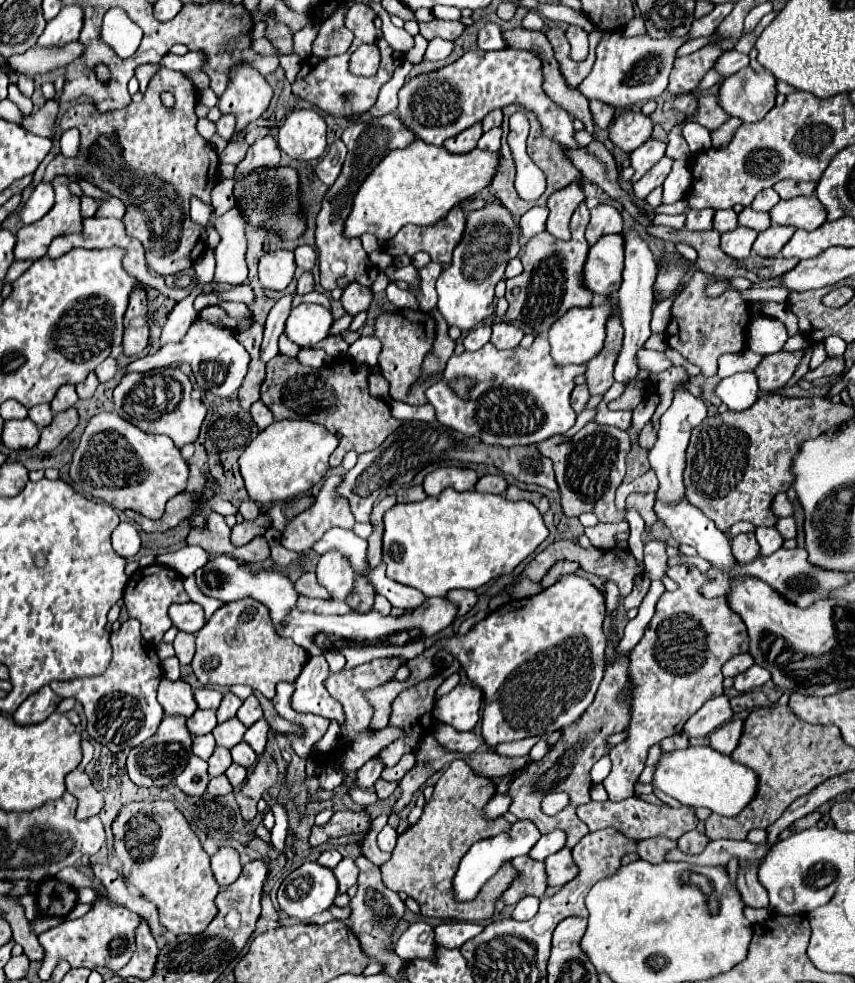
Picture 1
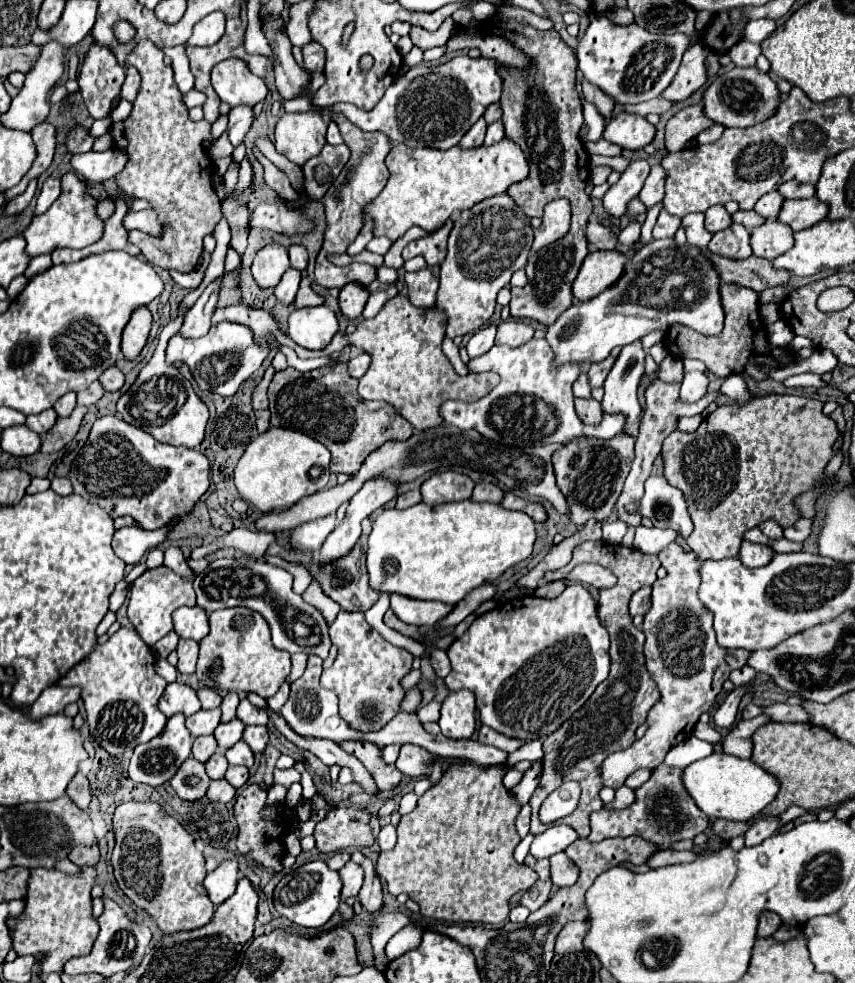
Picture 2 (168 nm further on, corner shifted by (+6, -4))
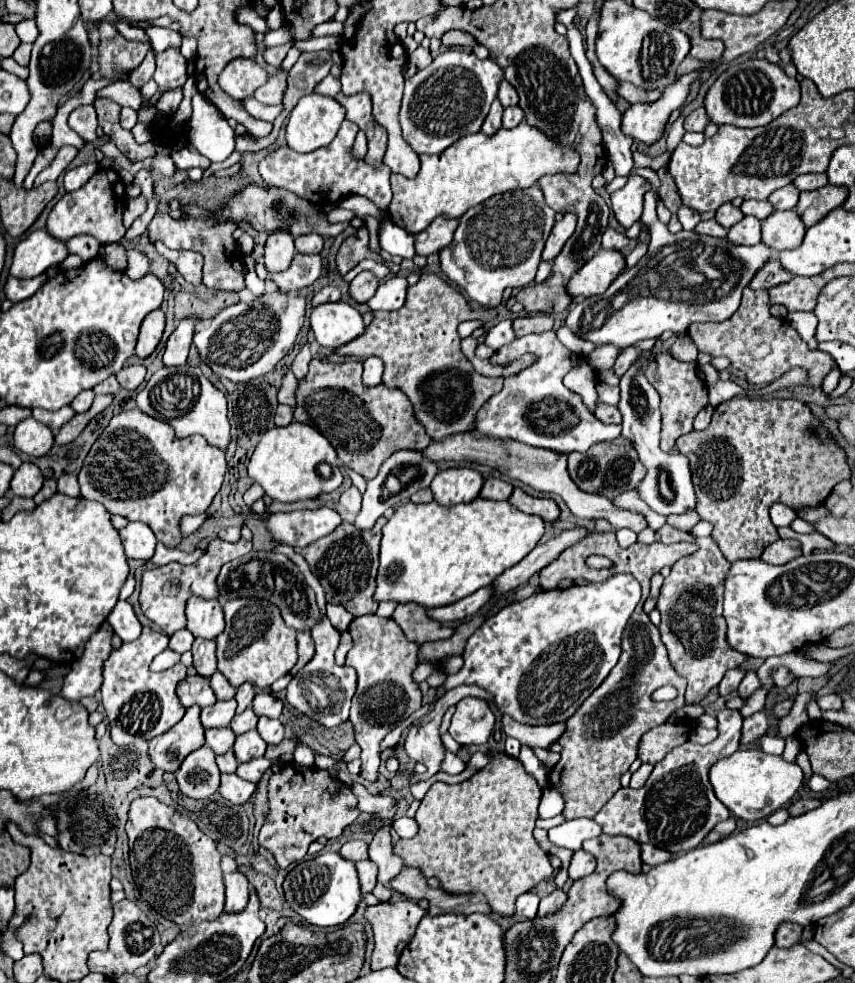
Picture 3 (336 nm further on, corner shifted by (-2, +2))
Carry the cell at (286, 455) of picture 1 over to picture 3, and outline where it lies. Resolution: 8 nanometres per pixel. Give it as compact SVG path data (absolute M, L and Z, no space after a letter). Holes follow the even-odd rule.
M291 422L283 428L271 428L265 432L265 436L259 440L249 466L247 474L253 482L261 484L265 494L279 502L297 502L297 500L309 500L317 498L323 492L331 492L339 488L343 476L337 464L337 452L335 448L311 426ZM327 462L333 470L331 478L321 478L317 472L317 464Z

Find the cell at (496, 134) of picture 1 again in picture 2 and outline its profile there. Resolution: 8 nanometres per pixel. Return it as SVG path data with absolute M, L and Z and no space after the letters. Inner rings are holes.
M497 120L493 124L489 124L487 128L487 136L485 136L485 146L491 146L491 144L497 144L499 140L505 138L505 128L503 128L503 122Z

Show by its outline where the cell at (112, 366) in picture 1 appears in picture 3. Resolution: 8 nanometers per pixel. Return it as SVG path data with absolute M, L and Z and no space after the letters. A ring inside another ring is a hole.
M139 364L137 366L125 366L115 376L117 376L117 382L121 384L121 388L135 390L145 378L145 366L139 366Z

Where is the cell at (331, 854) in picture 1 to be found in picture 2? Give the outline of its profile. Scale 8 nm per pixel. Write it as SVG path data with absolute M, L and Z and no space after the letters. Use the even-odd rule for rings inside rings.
M335 852L335 854L327 860L327 866L329 866L331 870L339 870L339 868L343 868L343 864L349 862L349 860L351 860L351 854L349 854L349 852Z

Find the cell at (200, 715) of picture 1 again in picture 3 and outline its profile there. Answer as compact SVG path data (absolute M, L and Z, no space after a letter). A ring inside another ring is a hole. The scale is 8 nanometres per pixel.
M227 700L227 702L215 702L209 708L201 710L201 724L205 728L227 728L231 718L235 716L237 702Z

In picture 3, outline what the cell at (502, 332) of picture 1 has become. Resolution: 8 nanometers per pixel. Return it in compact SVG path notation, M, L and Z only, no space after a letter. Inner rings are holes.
M519 316L513 320L513 330L517 336L533 334L533 332L545 332L553 328L551 316Z

